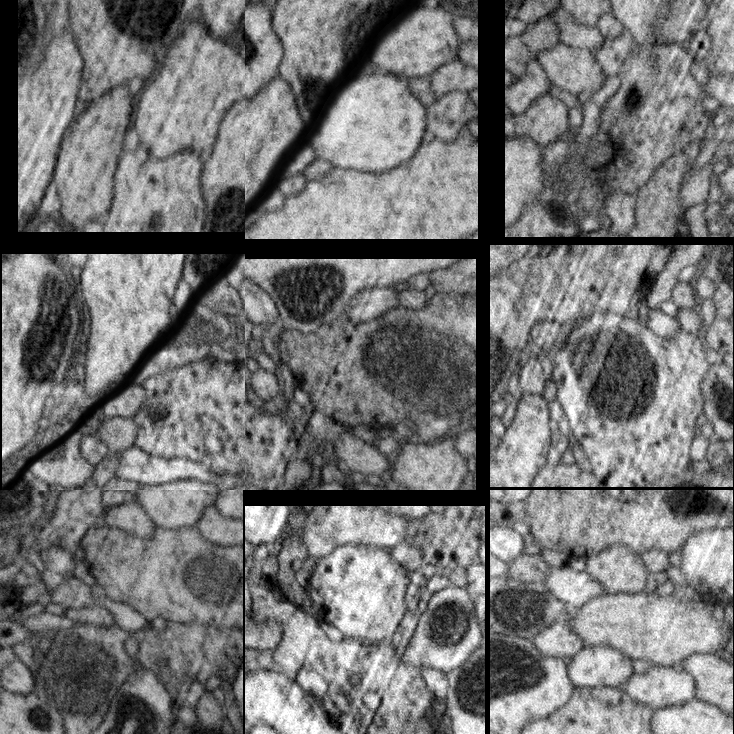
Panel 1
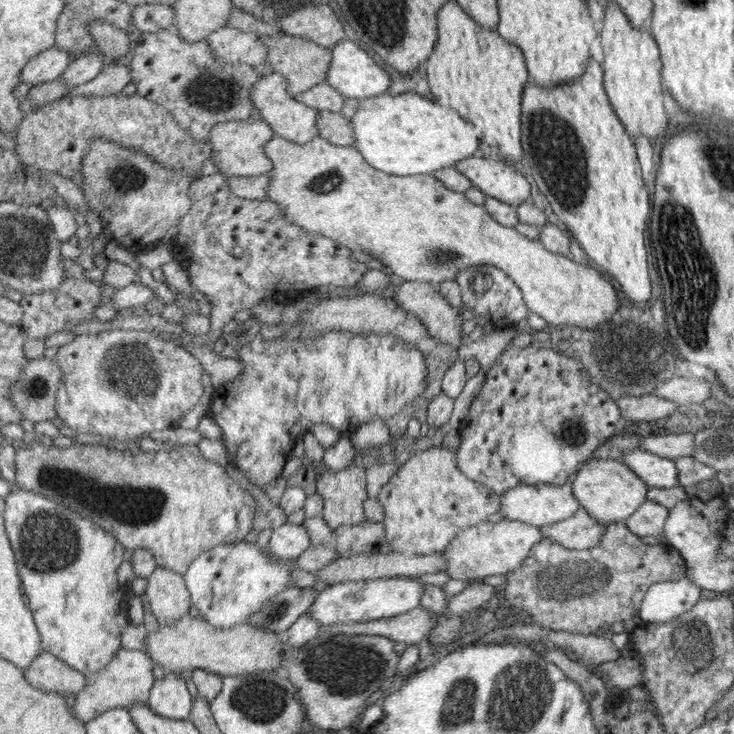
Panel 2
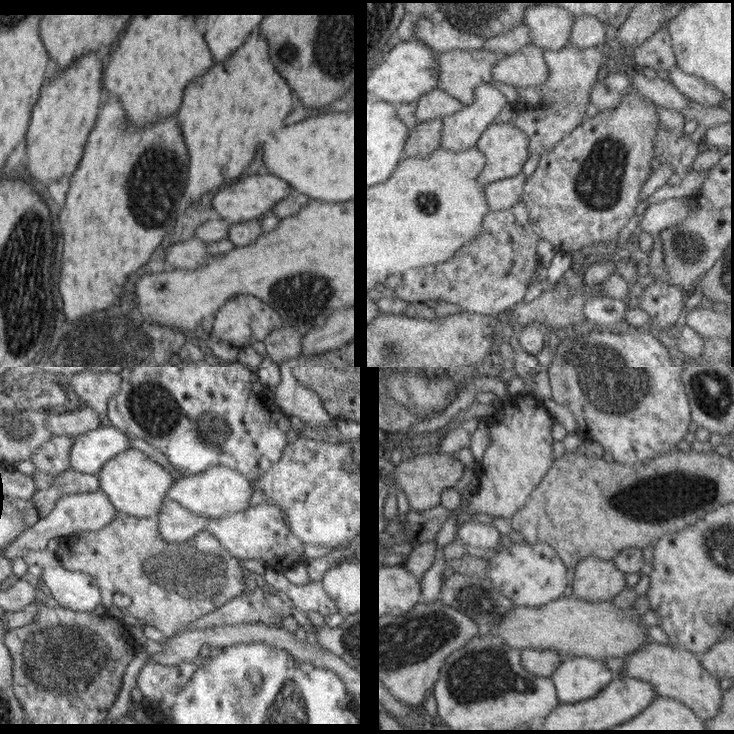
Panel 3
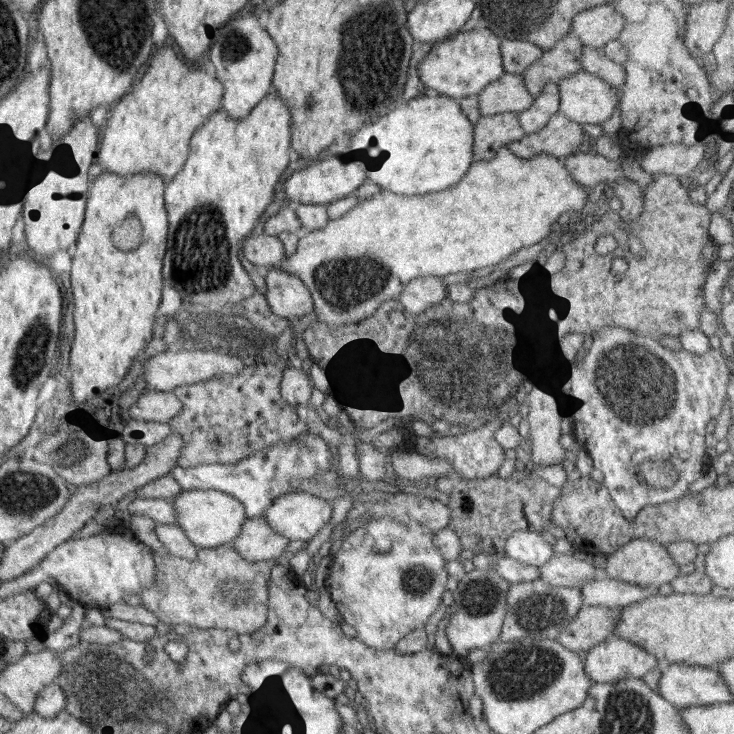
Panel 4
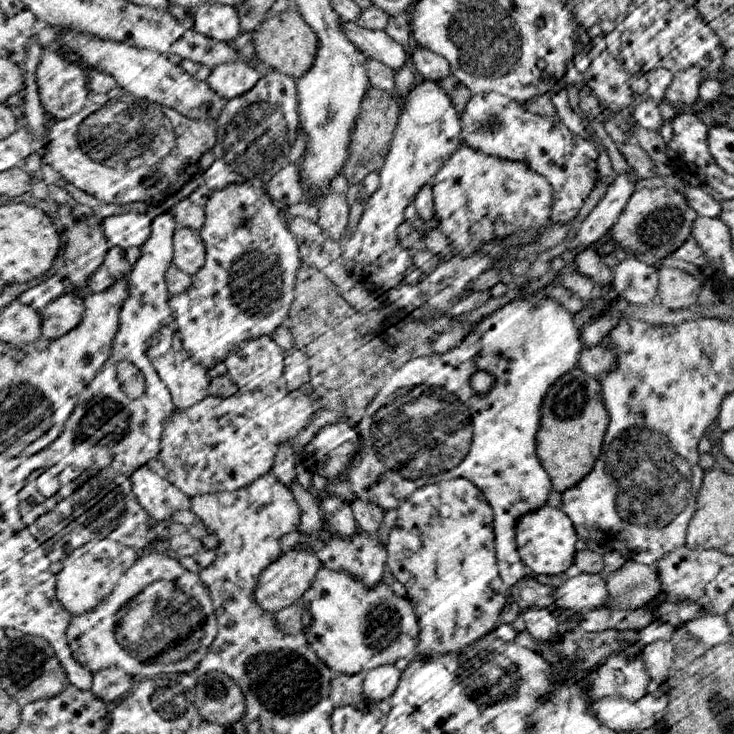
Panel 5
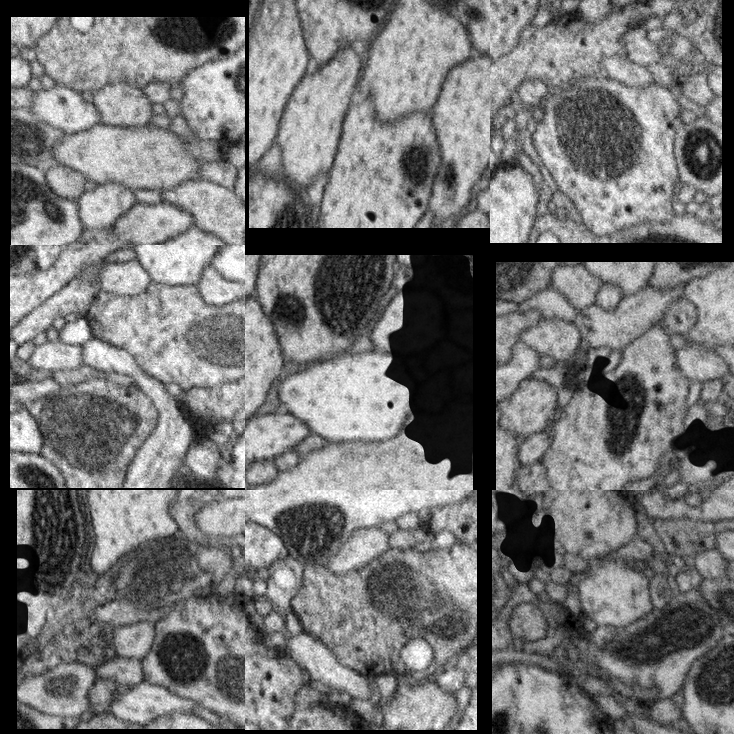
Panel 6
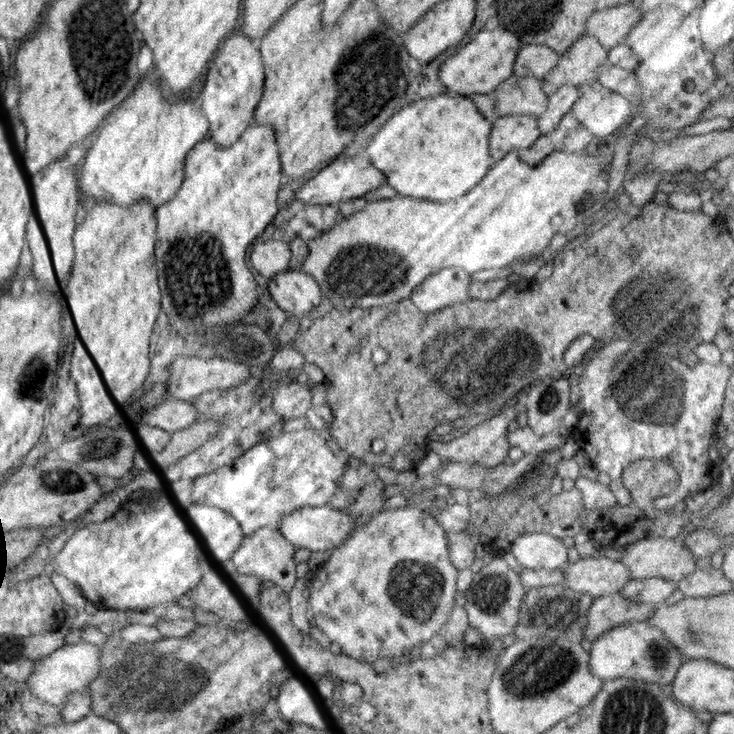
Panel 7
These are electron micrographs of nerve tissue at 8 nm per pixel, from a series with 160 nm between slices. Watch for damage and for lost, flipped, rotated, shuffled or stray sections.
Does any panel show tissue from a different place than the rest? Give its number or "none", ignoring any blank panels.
5

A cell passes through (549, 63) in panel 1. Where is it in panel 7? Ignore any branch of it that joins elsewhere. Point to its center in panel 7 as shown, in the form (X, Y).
(602, 112)

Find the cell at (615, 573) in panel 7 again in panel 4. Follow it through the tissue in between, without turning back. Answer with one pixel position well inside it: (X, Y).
(567, 571)

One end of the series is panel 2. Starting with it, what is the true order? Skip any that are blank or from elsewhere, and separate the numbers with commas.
2, 3, 6, 1, 4, 7

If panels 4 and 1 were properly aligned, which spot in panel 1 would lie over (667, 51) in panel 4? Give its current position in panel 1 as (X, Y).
(672, 34)

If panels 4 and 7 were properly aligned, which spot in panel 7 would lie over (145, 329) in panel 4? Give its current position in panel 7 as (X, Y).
(137, 333)

